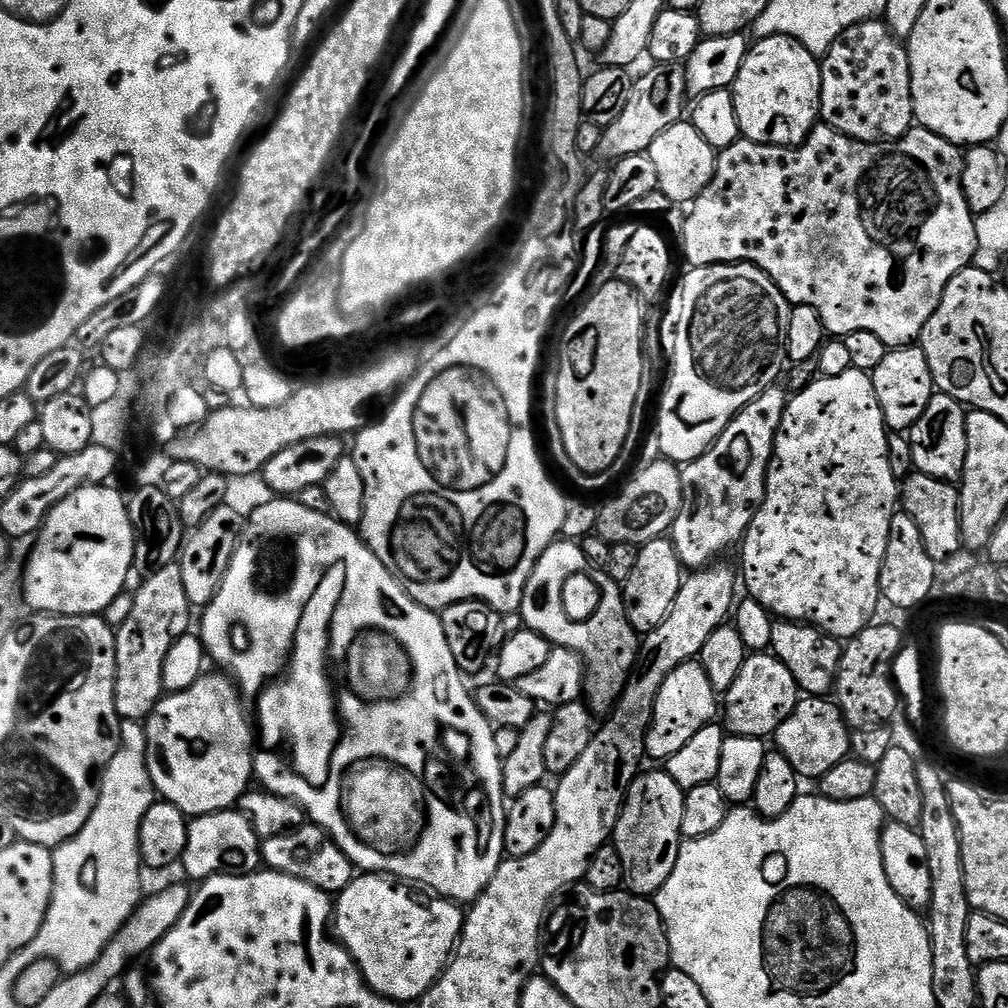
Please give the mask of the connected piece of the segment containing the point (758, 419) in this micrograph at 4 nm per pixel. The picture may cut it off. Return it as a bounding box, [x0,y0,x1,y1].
[670,386,790,570]

